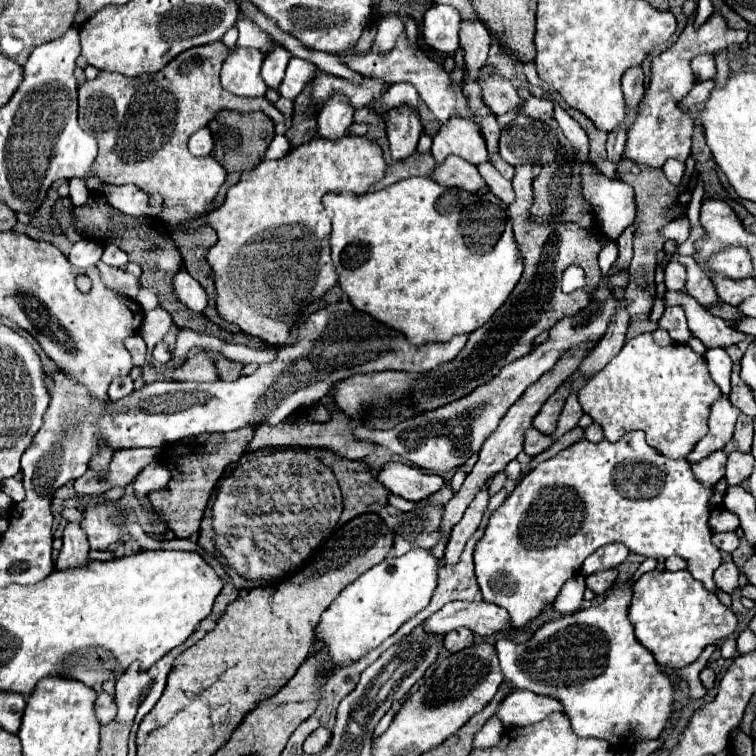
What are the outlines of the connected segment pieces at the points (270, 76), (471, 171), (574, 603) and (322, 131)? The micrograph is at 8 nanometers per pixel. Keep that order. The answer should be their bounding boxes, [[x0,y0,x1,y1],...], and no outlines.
[[261,46,291,90],[431,156,485,192],[551,574,585,614],[317,96,353,140]]

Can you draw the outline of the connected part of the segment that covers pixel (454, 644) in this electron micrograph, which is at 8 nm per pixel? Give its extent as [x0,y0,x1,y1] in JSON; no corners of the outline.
[445,628,475,652]

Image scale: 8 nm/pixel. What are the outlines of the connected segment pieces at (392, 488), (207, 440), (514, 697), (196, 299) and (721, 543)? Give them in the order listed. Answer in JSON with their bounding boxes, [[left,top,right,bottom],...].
[[377,462,443,500],[149,428,253,538],[495,692,561,728],[173,270,209,312],[713,532,741,552]]

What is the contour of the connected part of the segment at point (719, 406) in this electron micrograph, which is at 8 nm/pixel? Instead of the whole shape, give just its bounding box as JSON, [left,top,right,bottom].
[687,396,739,462]

